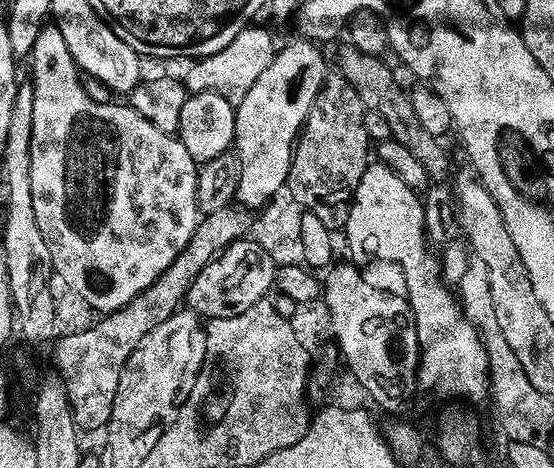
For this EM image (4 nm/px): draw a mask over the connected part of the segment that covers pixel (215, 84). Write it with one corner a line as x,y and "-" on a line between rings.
257,26
246,27
243,33
239,33
239,37
235,37
235,41
231,41
231,45
227,45
227,49
206,59
196,60
190,66
193,68
183,75
186,91
190,95
202,95
214,91
224,97
228,103
239,105
243,102
247,93
251,93
255,81
259,81
259,77
263,77
263,73
271,69
279,50
278,44
273,44
272,33
265,27

